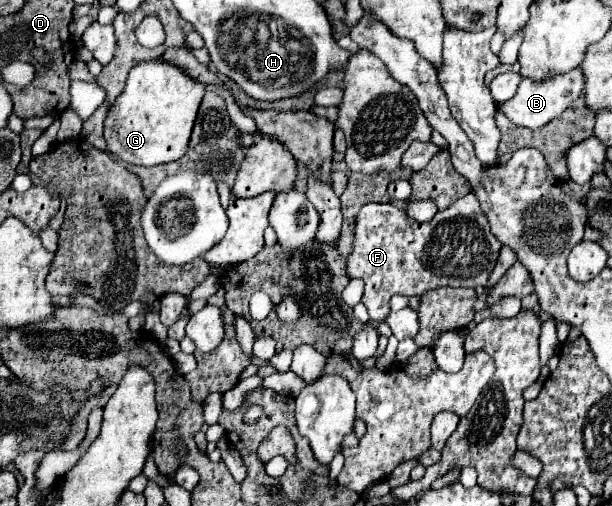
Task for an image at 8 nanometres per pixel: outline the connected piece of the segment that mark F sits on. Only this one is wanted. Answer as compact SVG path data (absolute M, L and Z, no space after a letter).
M474 194L456 200L444 212L436 212L428 222L416 222L394 204L366 204L354 218L354 242L352 252L346 258L346 272L348 278L364 280L362 302L368 308L370 320L380 322L390 314L390 298L394 294L424 294L440 286L484 286L498 260L500 248L502 244L490 232L488 218L480 210Z

